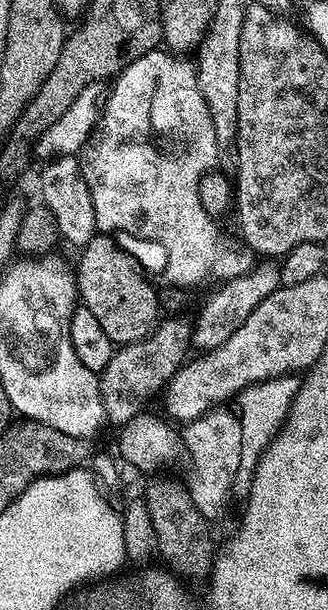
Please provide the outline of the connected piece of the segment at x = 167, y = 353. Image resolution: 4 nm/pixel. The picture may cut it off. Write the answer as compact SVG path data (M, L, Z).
M184 317L165 318L141 343L121 346L113 354L106 369L99 372L100 392L109 400L124 399L127 395L133 395L136 399L144 399L151 391L163 388L174 377L176 370L183 367L189 358L192 323L186 320L187 318Z

